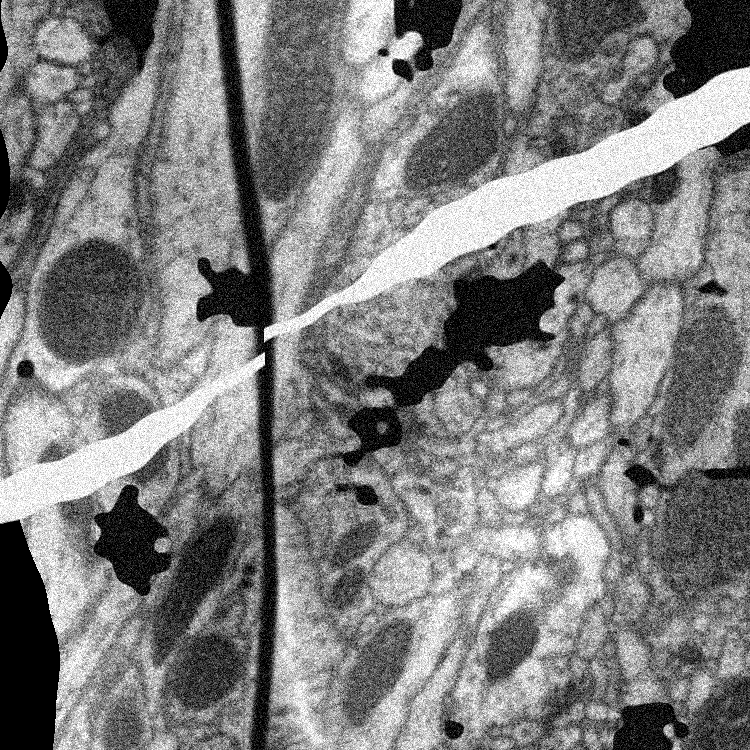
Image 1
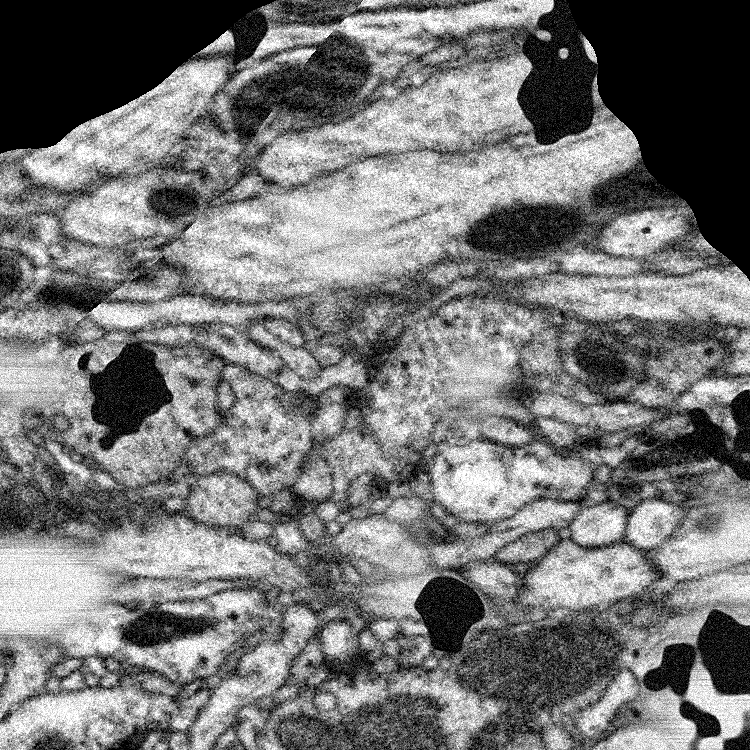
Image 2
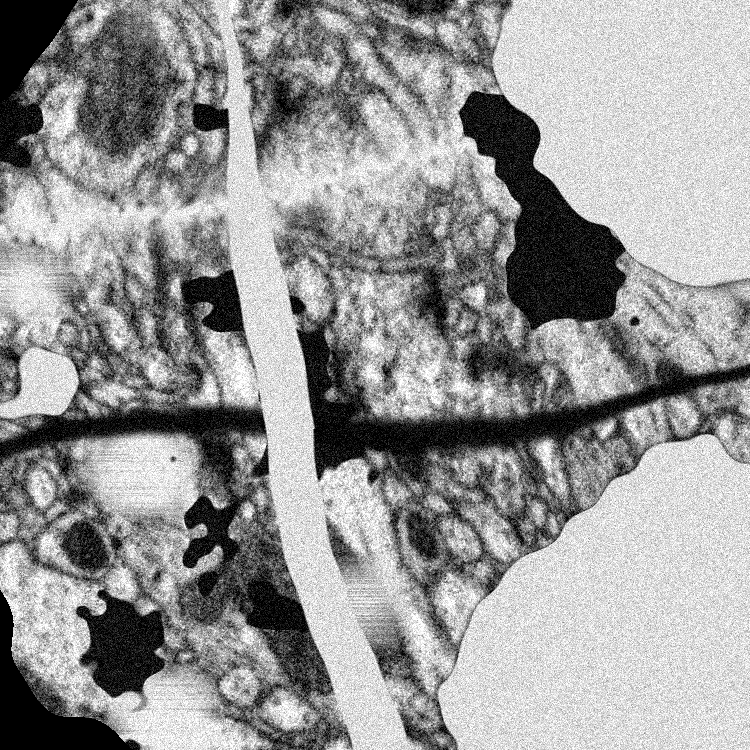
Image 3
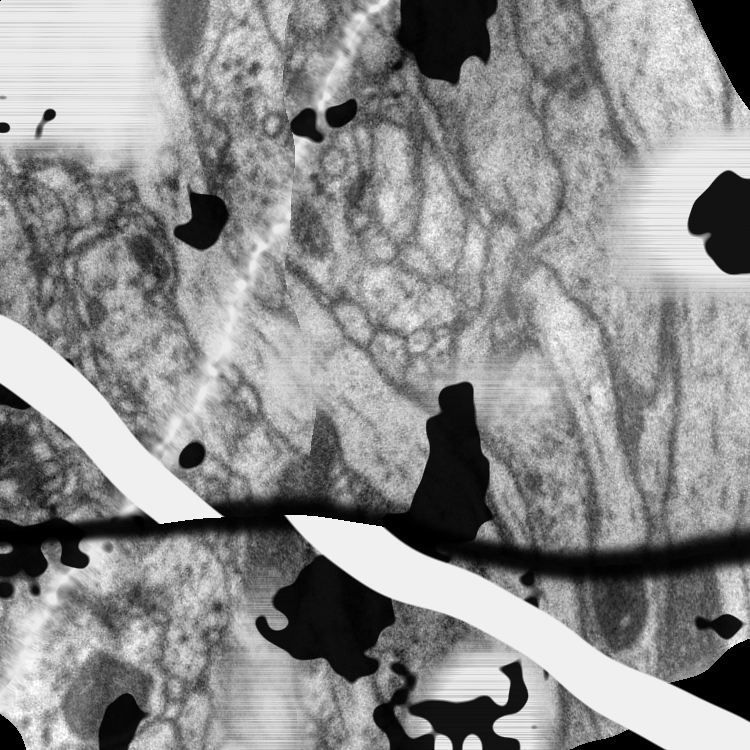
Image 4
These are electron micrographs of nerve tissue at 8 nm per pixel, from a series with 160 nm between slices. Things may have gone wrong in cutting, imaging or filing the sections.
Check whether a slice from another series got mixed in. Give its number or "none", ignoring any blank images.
none

